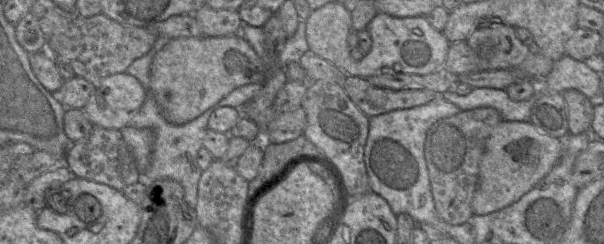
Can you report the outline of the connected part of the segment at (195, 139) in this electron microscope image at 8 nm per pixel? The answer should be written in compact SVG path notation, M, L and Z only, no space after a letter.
M158 37L151 50L146 55L135 60L126 70L126 73L134 76L146 91L146 99L137 115L130 121L129 125L136 128L151 129L155 134L151 164L144 174L143 179L147 183L152 183L160 179L171 179L178 182L184 189L185 202L189 207L195 209L198 199L198 184L203 172L198 165L198 153L203 147L203 139L208 130L208 121L211 114L216 109L226 106L241 109L262 90L263 86L251 83L238 87L196 119L180 126L170 124L161 115L152 94L150 84L150 70L153 58L156 53L169 42L169 40L171 39Z

